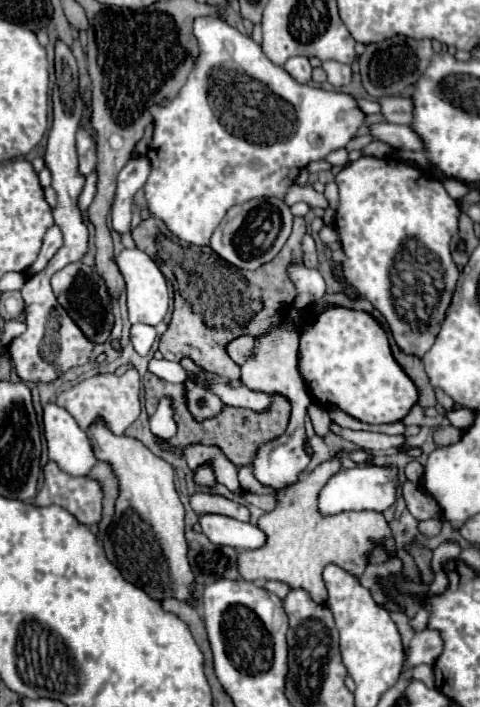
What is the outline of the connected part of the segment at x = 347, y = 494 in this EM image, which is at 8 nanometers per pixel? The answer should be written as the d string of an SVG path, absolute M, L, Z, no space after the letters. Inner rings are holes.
M364 465L364 467L352 467L352 469L340 469L334 473L328 483L322 487L318 495L318 511L320 515L336 515L342 511L384 511L396 501L396 471L390 467L376 467L376 465Z

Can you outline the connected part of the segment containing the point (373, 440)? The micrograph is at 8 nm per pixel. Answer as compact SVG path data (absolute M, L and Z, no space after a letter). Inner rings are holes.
M332 423L330 427L336 429L336 431L340 431L344 435L344 439L352 441L354 445L358 445L358 448L364 451L373 452L390 447L400 448L405 444L404 435L391 436L372 431L352 431L352 429L342 429L336 423Z

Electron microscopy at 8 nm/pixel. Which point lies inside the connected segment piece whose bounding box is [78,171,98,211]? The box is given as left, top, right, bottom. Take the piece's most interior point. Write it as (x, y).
(89, 191)

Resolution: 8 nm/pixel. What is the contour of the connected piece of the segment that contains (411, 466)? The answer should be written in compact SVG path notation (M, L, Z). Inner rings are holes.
M413 460L410 463L408 463L404 469L404 474L407 480L415 483L421 480L423 473L424 473L423 466L416 460Z

